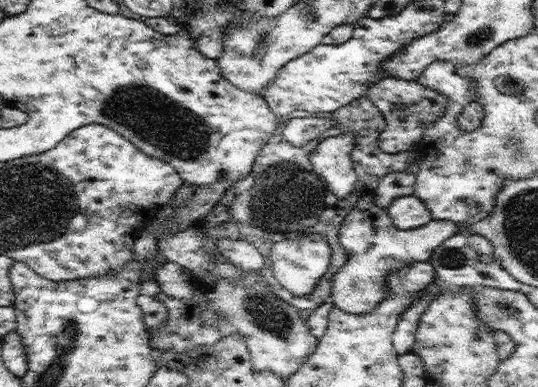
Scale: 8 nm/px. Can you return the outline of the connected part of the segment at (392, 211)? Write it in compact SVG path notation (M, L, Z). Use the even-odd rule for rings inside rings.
M416 195L394 199L386 211L392 223L404 231L420 231L422 225L432 221L428 207Z

